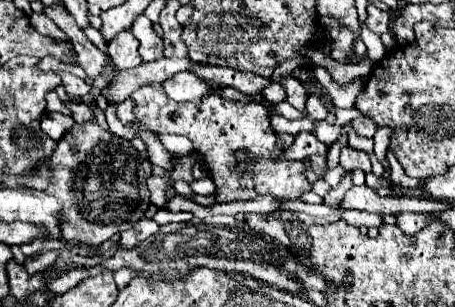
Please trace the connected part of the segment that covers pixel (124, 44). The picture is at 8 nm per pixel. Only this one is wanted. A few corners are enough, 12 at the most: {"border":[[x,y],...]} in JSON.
{"border":[[128,30],[108,42],[116,68],[142,64],[138,40]]}

